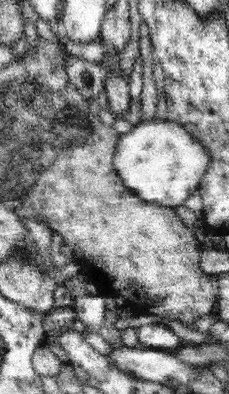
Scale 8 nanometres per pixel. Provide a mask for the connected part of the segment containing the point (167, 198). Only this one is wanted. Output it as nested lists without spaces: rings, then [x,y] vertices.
[[[152,120],[138,124],[119,138],[113,166],[123,186],[142,203],[162,210],[174,210],[183,206],[197,191],[208,162],[206,151],[188,131],[166,120]]]

